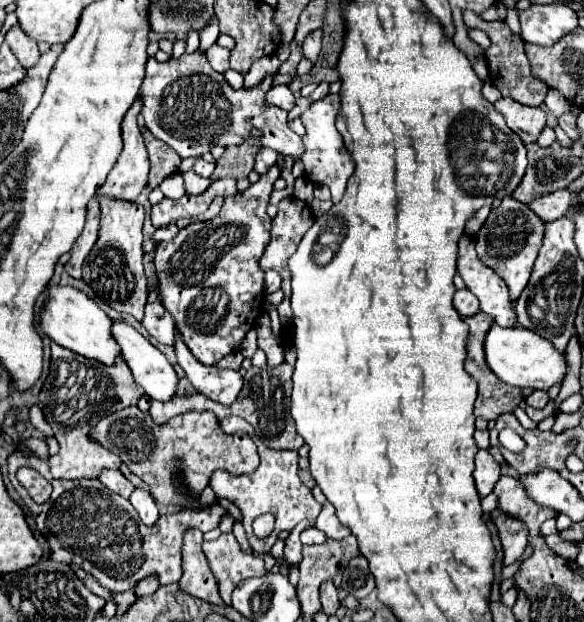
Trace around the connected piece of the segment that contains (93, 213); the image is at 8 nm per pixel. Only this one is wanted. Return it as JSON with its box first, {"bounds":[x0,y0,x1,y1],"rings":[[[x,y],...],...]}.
{"bounds":[65,197,99,279],"rings":[[[93,197],[89,201],[89,207],[87,207],[87,223],[85,223],[85,229],[79,235],[79,239],[75,241],[75,245],[71,249],[71,259],[65,265],[65,271],[73,279],[81,279],[81,267],[83,267],[83,261],[87,259],[89,251],[93,249],[95,241],[97,241],[97,231],[99,231],[99,203]]]}

